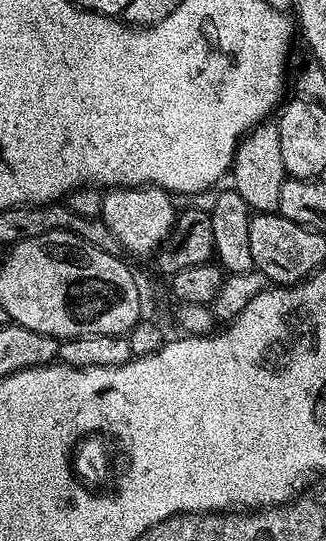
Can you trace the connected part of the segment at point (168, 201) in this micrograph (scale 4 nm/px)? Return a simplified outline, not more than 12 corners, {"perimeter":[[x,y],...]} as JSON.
{"perimeter":[[159,186],[102,195],[100,221],[130,254],[170,235],[175,199]]}

